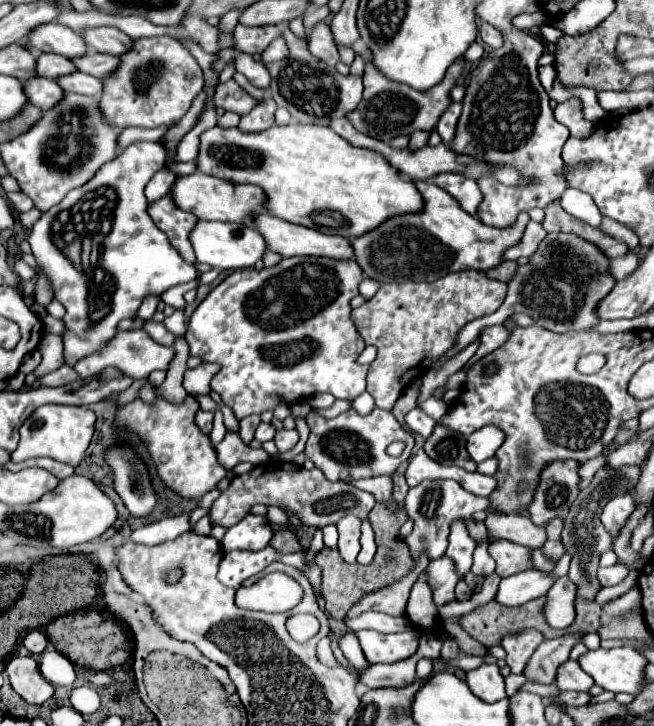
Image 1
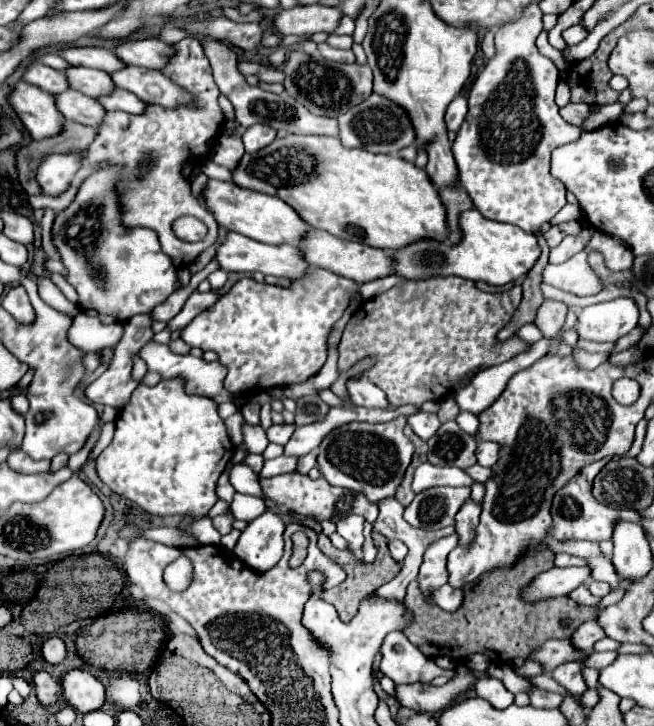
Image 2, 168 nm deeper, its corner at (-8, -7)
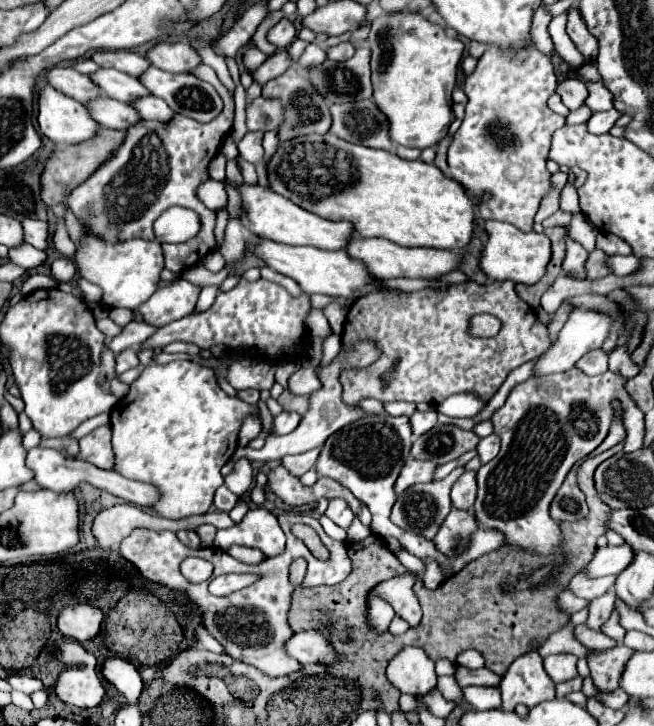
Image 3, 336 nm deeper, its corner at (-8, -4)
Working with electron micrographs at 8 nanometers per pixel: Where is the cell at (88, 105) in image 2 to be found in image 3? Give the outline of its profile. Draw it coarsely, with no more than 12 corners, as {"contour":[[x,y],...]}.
{"contour":[[106,95],[90,101],[90,115],[106,129],[142,119],[132,105]]}

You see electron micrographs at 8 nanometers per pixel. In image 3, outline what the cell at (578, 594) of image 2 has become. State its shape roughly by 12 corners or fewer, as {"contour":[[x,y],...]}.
{"contour":[[565,590],[558,595],[561,611],[574,614],[588,602]]}

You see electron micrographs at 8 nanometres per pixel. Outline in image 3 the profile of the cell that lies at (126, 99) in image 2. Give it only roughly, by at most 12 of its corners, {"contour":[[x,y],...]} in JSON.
{"contour":[[150,95],[134,107],[142,119],[170,121],[174,111]]}

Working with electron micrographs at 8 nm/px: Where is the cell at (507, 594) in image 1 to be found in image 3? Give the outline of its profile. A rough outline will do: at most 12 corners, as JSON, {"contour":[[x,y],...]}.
{"contour":[[628,543],[602,547],[586,565],[590,577],[620,575],[634,561]]}

